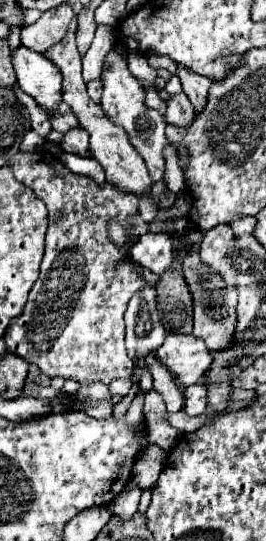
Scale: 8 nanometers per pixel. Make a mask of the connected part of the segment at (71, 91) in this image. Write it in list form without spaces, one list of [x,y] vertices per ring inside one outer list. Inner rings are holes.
[[[73,19],[69,23],[65,39],[47,51],[47,59],[51,59],[63,73],[63,101],[71,105],[81,127],[89,131],[91,155],[93,155],[93,159],[97,159],[103,165],[107,181],[111,185],[115,185],[117,189],[121,189],[123,193],[133,193],[137,197],[151,195],[153,181],[149,177],[147,167],[143,165],[143,159],[139,157],[139,153],[135,153],[133,145],[129,143],[127,133],[123,133],[123,127],[107,121],[107,117],[103,117],[103,109],[99,105],[95,105],[87,95],[87,87],[85,87],[83,77],[81,77],[81,55],[79,55],[77,45],[75,45],[75,31],[77,31],[77,19]]]

